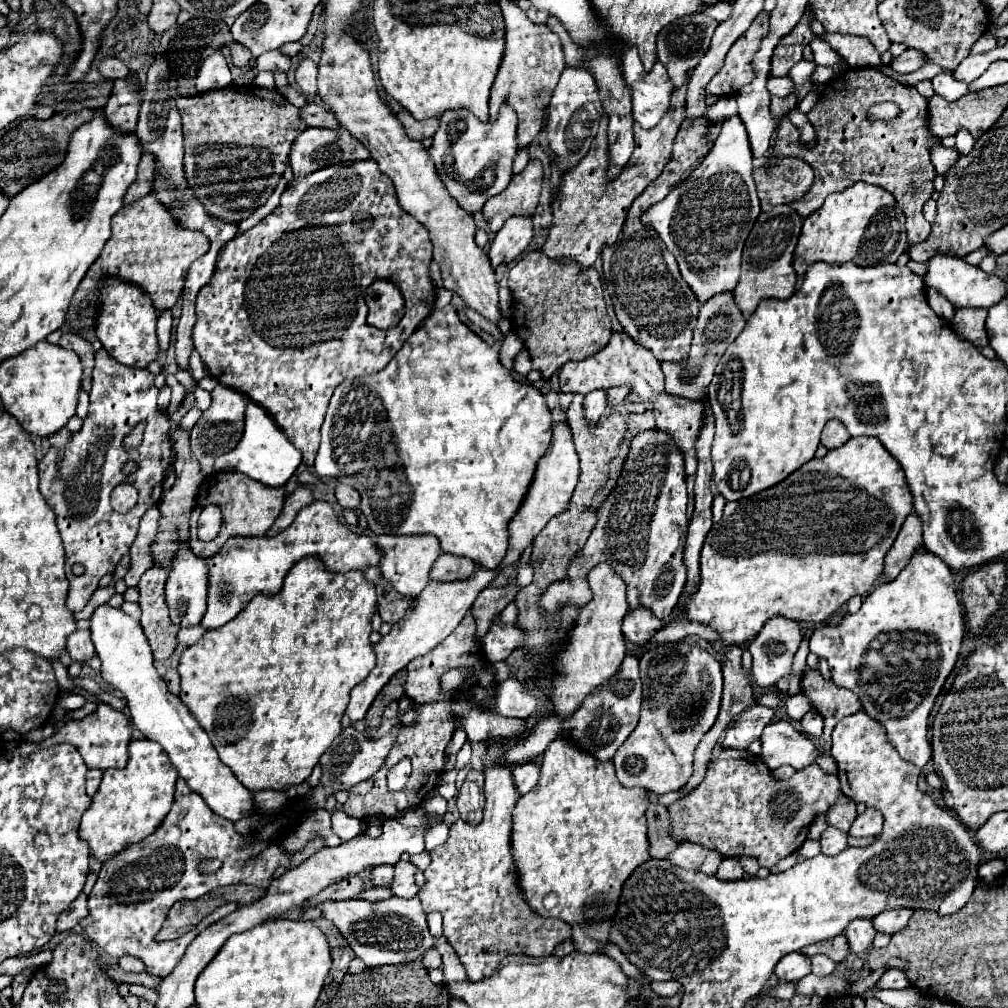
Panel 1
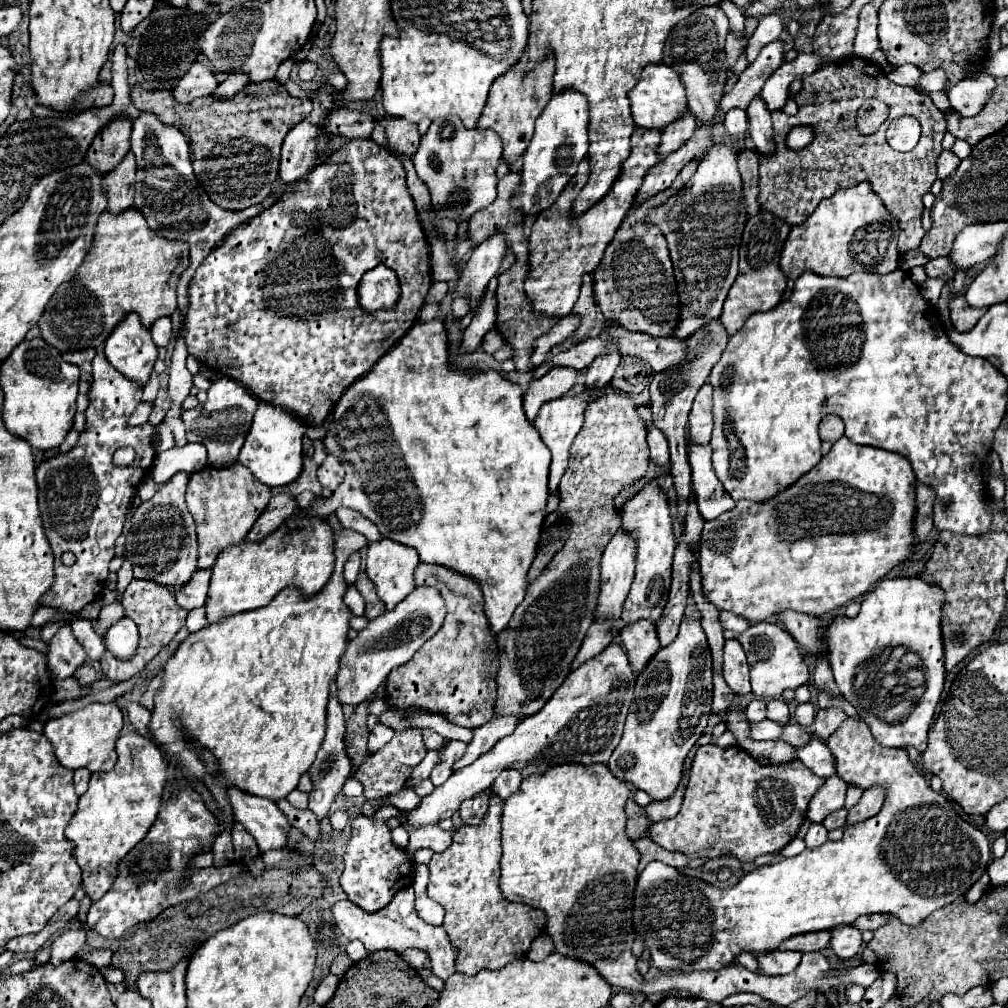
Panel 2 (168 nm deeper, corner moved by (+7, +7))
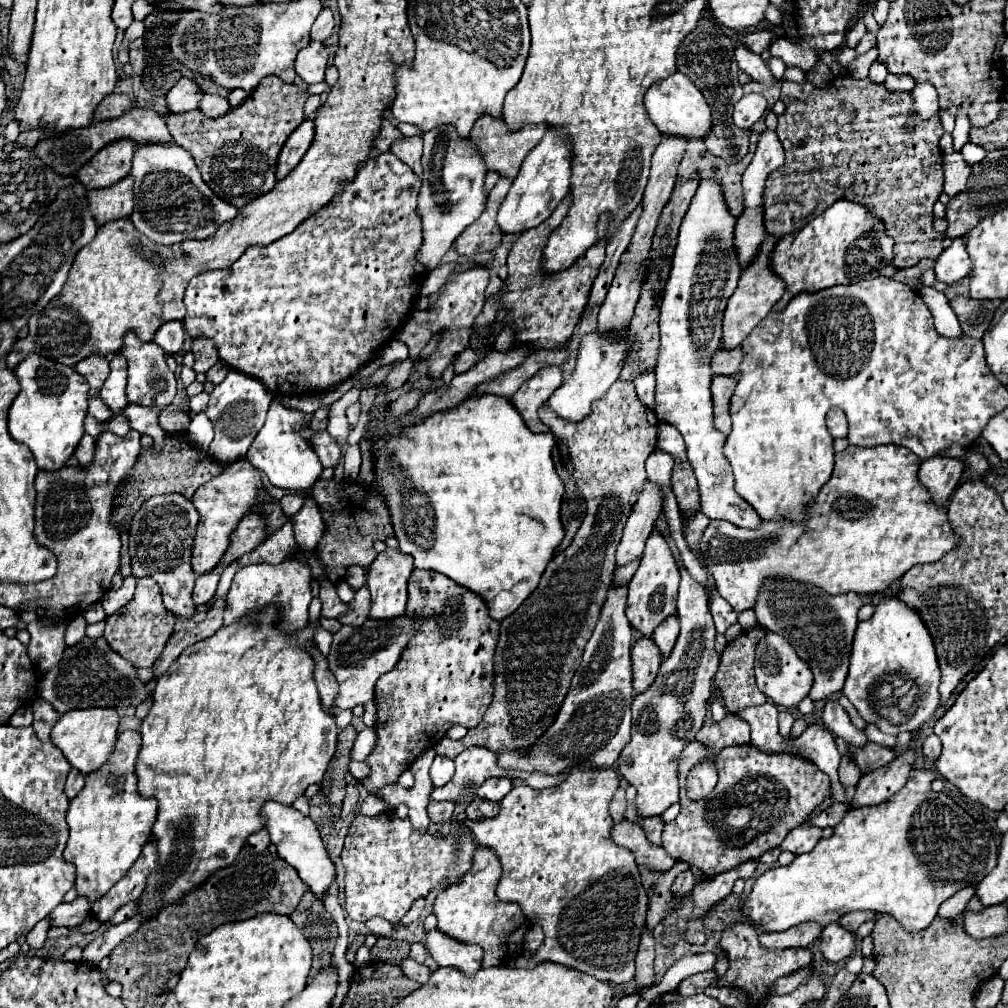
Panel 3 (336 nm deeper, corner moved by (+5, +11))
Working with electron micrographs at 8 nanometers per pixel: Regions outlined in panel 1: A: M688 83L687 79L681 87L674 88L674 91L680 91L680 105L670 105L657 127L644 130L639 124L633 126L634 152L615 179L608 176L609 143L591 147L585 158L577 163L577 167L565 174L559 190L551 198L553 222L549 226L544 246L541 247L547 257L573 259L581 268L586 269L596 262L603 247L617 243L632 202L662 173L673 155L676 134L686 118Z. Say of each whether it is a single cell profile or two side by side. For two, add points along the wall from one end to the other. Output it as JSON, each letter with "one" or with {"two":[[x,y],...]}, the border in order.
{"A":"one"}

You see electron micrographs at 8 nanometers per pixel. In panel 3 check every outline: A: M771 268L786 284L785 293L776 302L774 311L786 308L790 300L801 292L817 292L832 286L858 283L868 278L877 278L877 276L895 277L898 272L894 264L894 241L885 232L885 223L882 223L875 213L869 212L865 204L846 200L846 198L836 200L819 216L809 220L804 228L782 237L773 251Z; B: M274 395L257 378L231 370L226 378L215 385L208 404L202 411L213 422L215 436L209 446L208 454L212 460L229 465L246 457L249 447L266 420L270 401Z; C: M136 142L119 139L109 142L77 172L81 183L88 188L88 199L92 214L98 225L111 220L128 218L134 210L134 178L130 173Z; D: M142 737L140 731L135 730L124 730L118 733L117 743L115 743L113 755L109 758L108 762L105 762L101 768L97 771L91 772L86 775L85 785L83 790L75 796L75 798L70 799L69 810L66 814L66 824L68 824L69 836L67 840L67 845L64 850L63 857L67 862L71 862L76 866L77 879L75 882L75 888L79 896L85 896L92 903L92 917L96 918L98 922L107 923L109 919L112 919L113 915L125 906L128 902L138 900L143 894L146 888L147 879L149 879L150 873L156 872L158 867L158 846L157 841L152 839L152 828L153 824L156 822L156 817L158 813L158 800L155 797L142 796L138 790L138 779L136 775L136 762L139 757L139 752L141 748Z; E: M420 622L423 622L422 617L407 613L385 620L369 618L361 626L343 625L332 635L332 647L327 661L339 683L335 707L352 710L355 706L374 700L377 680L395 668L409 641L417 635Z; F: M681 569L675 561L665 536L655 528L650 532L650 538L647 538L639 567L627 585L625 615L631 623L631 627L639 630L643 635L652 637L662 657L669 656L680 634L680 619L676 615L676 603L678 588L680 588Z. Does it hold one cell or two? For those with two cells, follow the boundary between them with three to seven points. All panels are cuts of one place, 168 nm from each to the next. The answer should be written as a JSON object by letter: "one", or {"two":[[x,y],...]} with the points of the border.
{"A":"one","B":"one","C":{"two":[[130,173],[107,187],[88,189]]},"D":{"two":[[151,839],[142,846],[139,855],[126,873],[92,903]]},"E":"one","F":{"two":[[675,615],[669,615],[650,634],[651,636]]}}

